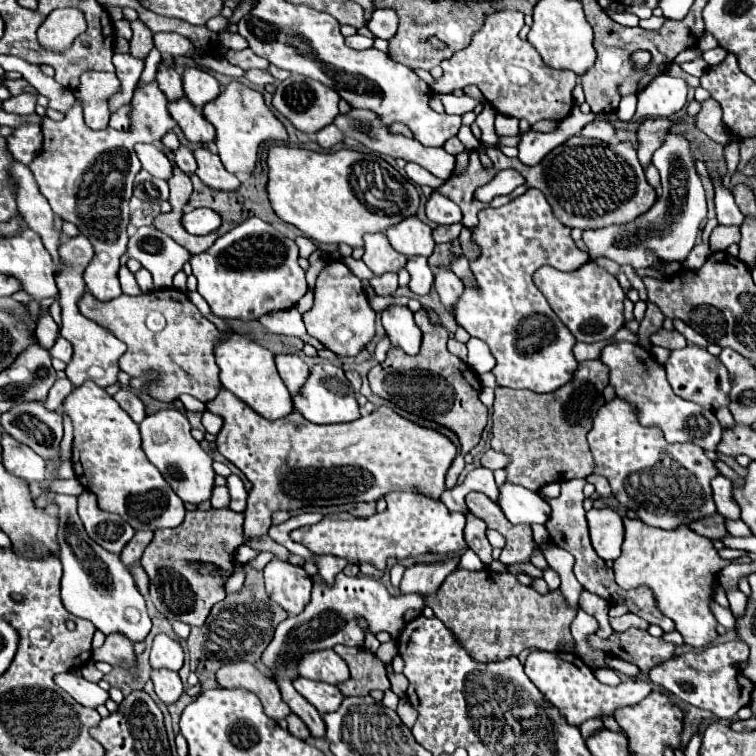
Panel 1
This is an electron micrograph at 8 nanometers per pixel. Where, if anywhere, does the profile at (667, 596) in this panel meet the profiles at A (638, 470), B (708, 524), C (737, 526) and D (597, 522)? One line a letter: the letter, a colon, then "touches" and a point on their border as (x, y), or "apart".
A: touches (660, 527)
B: touches (699, 533)
C: apart
D: touches (624, 532)

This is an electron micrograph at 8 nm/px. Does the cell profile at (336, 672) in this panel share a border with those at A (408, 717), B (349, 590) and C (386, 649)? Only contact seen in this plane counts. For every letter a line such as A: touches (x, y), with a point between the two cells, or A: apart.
A: apart
B: touches (310, 653)
C: apart

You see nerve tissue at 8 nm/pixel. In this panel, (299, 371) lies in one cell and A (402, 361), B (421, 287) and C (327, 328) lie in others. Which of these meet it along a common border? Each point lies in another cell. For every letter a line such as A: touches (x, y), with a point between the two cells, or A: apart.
A: apart
B: apart
C: apart

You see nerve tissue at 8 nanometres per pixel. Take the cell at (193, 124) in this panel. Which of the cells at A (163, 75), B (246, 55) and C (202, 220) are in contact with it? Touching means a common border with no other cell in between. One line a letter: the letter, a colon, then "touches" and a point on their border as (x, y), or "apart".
A: touches (177, 100)
B: apart
C: apart

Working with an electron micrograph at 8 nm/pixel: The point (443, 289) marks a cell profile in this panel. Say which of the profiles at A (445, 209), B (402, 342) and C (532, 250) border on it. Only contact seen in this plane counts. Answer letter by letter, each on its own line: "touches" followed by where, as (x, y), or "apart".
A: apart
B: apart
C: touches (458, 299)

